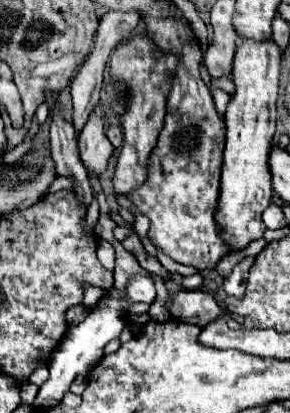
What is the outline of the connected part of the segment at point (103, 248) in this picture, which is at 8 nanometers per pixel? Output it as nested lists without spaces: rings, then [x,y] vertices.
[[[99,239],[99,243],[97,243],[97,257],[113,273],[113,267],[115,267],[115,249],[113,249],[113,245],[109,241]]]

